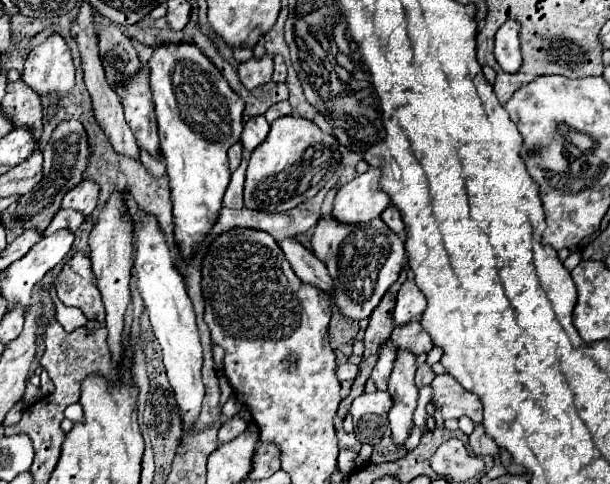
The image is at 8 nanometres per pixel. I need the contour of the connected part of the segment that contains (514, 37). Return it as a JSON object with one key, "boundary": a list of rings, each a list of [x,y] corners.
{"boundary":[[[509,20],[499,28],[499,32],[495,36],[495,60],[501,66],[509,66],[509,68],[503,68],[505,72],[517,72],[522,65],[519,28],[517,26],[519,26],[517,22]]]}

